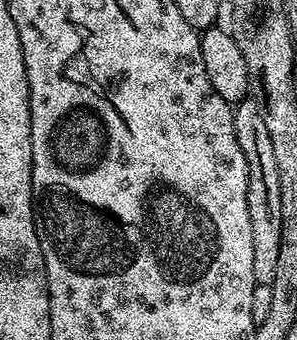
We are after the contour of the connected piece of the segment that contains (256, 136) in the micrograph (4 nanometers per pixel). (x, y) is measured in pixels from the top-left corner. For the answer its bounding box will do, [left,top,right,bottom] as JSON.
[232,98,280,284]

